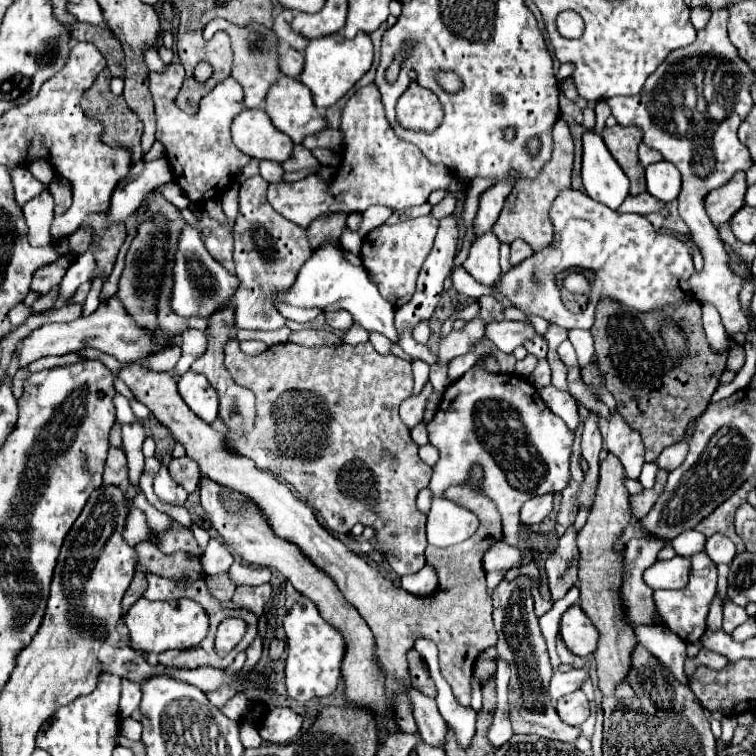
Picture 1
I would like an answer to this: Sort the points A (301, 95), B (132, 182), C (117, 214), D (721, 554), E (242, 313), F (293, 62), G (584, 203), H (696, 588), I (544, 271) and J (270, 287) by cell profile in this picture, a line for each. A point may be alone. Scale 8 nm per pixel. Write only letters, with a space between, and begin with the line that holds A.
A
B C
D
E J
F
G I
H

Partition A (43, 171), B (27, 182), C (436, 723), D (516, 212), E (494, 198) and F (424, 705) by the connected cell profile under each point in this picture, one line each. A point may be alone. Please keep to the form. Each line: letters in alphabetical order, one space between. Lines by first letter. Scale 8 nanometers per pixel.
A
B
C F
D
E

